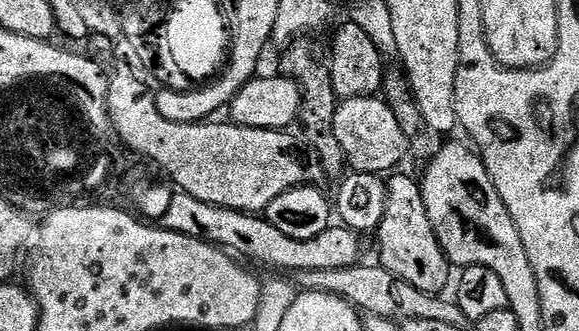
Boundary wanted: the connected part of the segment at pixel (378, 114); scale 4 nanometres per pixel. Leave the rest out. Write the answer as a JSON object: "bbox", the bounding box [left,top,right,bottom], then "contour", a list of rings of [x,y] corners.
{"bbox":[335,95,411,174],"contour":[[[377,95],[344,98],[335,111],[335,135],[345,152],[348,168],[355,173],[388,174],[400,166],[397,164],[411,149],[409,136],[399,127],[389,102]]]}

